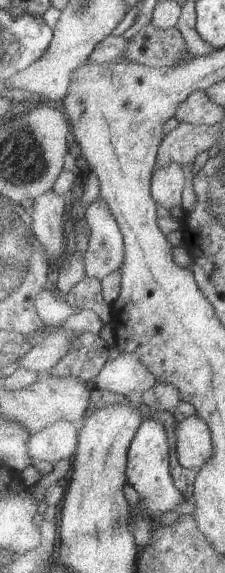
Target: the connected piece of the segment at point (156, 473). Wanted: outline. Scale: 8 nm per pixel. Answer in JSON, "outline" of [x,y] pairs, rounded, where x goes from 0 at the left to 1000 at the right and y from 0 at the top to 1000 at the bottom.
{"outline":[[[671,729],[636,735],[569,787],[573,810],[560,824],[569,848],[627,873],[622,880],[582,878],[578,927],[596,928],[627,967],[636,960],[671,956],[671,949],[689,949],[689,925],[724,918],[707,911],[707,901],[724,901],[738,894],[778,894],[773,887],[831,873],[813,859],[778,848],[756,813],[756,768],[760,763],[742,761],[724,735]]]}

